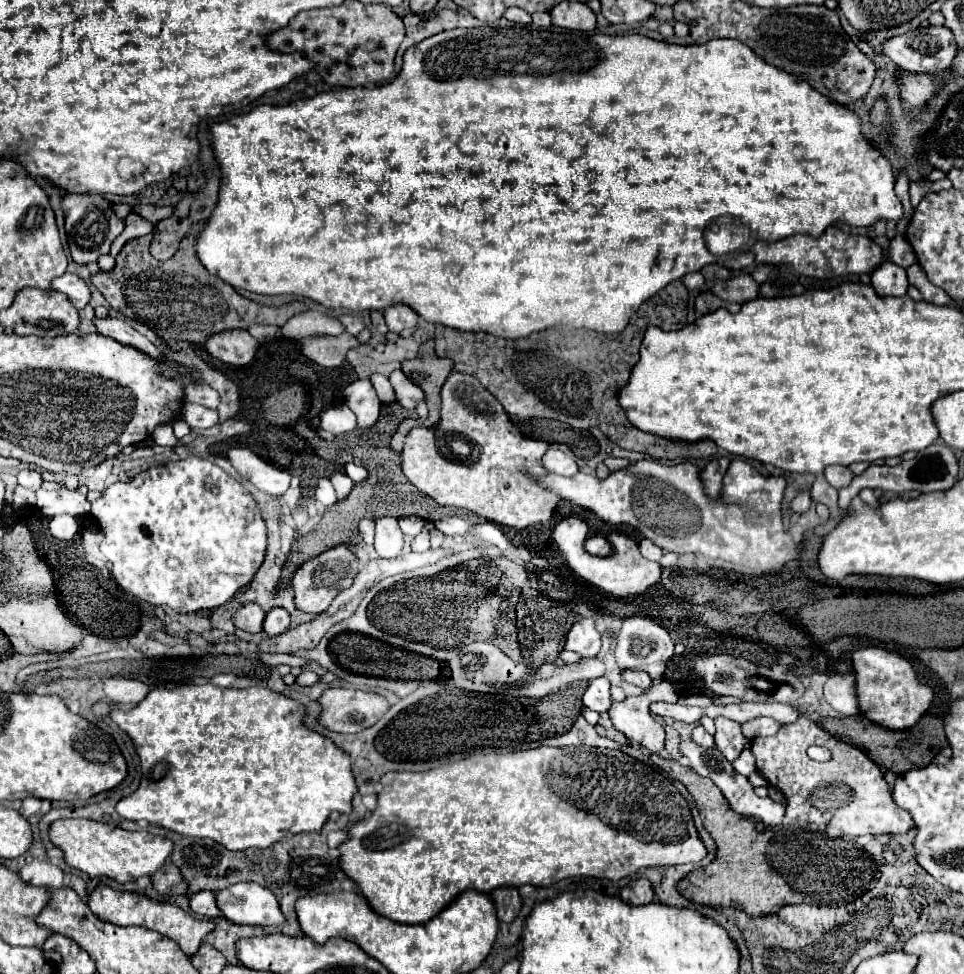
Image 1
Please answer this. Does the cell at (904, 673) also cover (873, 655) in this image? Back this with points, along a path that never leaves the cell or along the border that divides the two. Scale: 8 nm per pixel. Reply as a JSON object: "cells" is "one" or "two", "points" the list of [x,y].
{"cells":"one","points":[[897,678]]}

